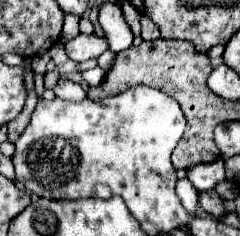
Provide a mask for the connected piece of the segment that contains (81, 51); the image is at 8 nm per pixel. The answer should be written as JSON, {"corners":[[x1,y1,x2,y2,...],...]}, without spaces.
{"corners":[[77,35,75,39,71,39,65,45,65,51,69,55,69,59,73,61,87,61,87,59,97,59,101,53,105,53,109,49,109,43,105,37,97,37,97,35]]}

